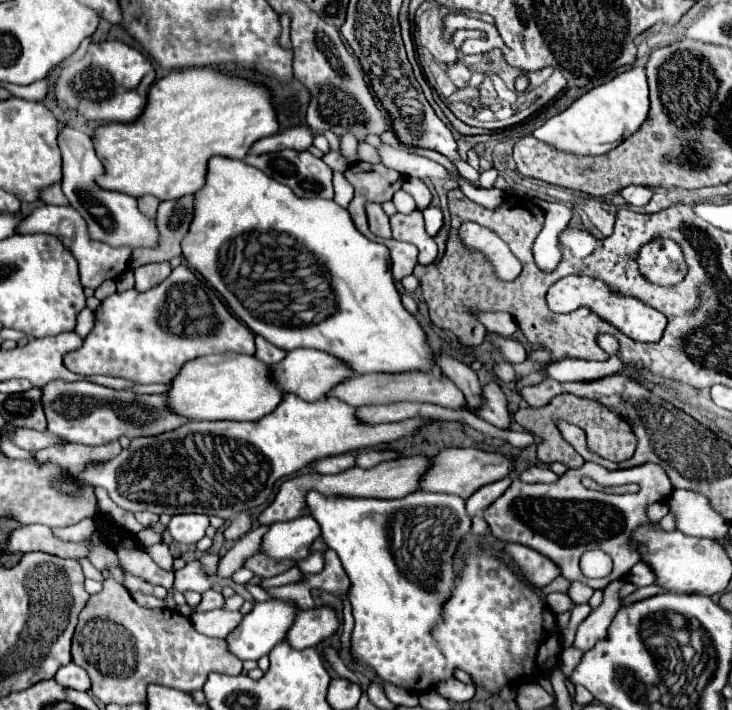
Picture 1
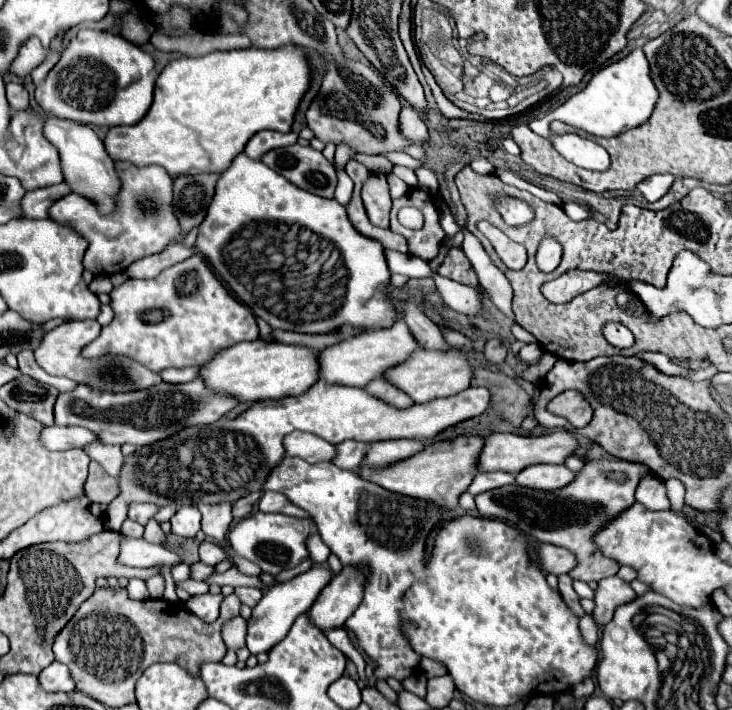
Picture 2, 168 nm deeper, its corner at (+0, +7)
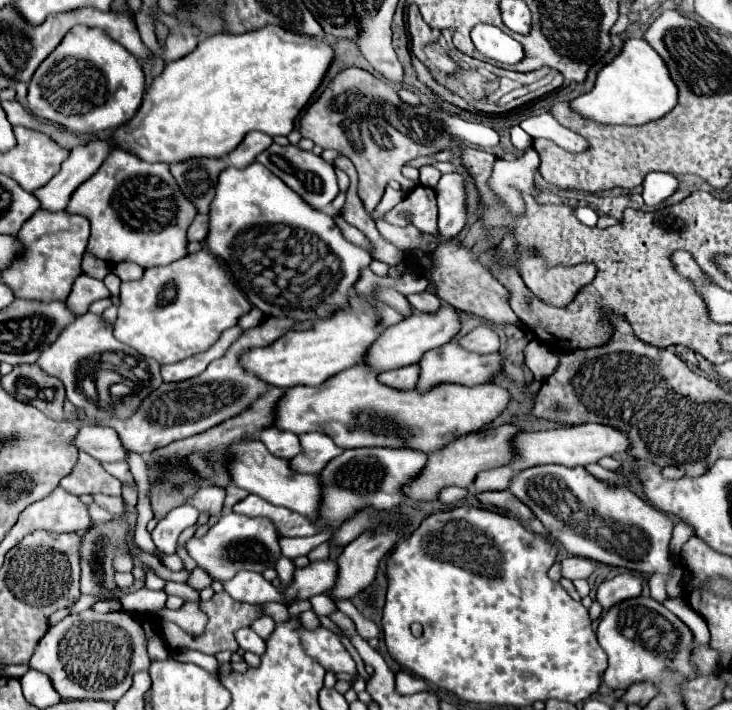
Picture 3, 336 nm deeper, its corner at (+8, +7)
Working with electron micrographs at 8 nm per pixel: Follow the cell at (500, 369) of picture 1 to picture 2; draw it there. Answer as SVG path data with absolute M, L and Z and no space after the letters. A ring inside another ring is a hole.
M490 338L484 346L484 356L490 364L500 364L506 358L506 346L498 338Z

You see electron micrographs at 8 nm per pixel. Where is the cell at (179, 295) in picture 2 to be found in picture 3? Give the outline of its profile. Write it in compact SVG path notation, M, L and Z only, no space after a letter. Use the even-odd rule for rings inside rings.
M200 250L196 254L188 254L188 256L172 262L168 266L146 268L142 280L122 282L118 318L114 322L114 336L116 336L116 340L132 346L144 358L154 358L160 366L176 364L180 360L186 360L188 356L208 350L220 338L220 334L224 330L236 326L238 320L250 312L250 308L252 308L252 304L236 288L226 266L222 266L222 262L208 250Z

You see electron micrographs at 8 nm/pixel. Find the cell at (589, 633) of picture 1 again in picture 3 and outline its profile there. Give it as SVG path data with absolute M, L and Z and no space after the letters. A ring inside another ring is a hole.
M624 572L624 574L618 574L618 576L610 578L610 580L604 580L598 586L596 600L608 612L608 608L620 604L622 600L640 596L642 580L644 580L644 576L638 574L638 572Z

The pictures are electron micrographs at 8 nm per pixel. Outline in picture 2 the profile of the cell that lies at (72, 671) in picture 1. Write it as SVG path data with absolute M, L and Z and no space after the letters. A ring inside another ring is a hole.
M52 662L38 674L38 682L46 692L72 692L72 676L68 676L68 668L60 662Z

